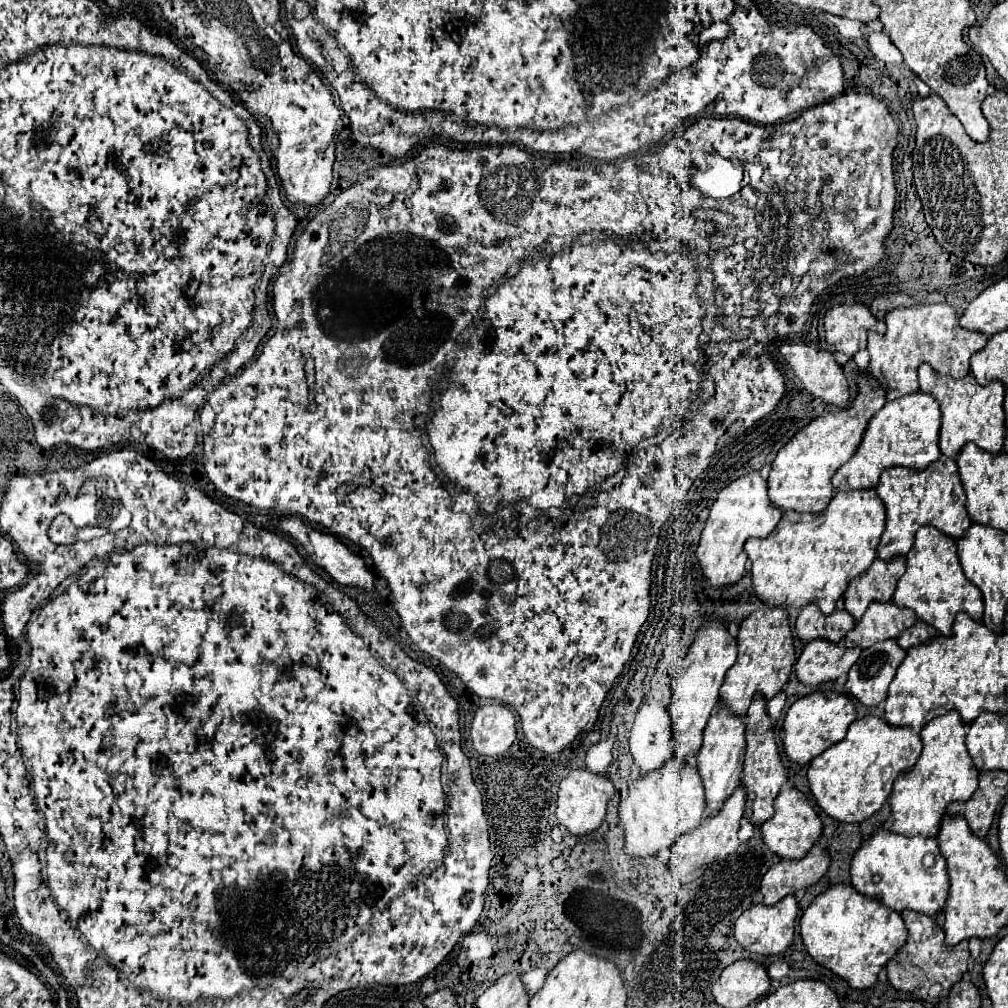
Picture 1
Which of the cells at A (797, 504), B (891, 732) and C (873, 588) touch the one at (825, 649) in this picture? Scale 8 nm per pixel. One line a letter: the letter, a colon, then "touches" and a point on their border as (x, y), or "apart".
A: apart
B: apart
C: apart

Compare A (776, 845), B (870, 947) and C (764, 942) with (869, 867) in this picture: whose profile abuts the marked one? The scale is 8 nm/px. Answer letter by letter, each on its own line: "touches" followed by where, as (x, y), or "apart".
A: apart
B: touches (874, 896)
C: apart

